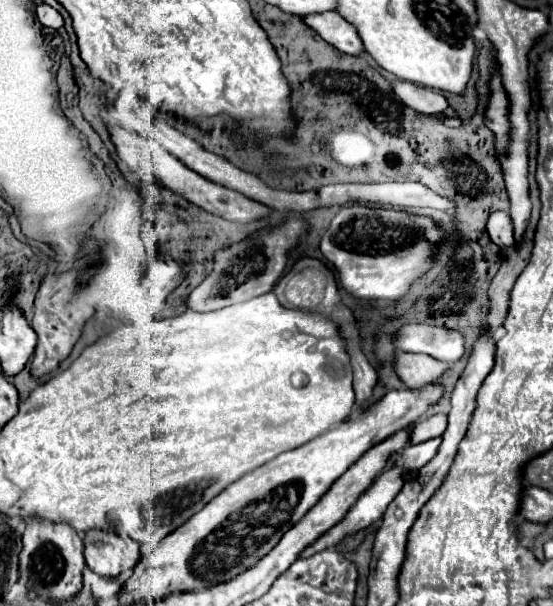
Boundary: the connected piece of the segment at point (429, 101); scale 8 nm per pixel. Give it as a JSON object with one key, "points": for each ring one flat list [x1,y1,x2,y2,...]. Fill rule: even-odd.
{"points":[[391,81,393,93,411,109,419,111,419,113,439,113,445,111,447,99,441,93,435,93,427,87,421,85,413,85,409,81]]}

